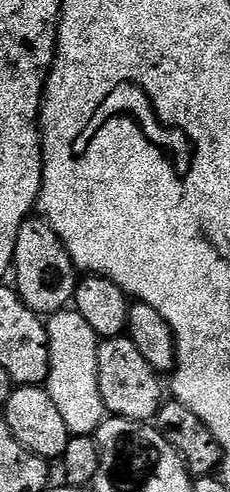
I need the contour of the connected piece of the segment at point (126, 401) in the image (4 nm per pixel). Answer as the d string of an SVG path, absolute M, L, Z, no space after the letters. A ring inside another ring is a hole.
M127 336L108 337L100 340L99 344L99 397L103 400L106 411L113 417L124 417L130 421L150 422L159 413L159 406L165 401L165 385L161 382L160 374L155 372L153 367L149 367L149 362L145 360L145 355L137 351Z

